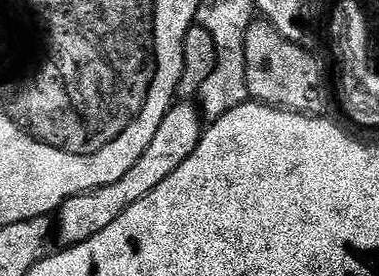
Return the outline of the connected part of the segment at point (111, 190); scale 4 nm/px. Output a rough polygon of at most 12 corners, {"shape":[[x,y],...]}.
{"shape":[[196,101],[163,116],[155,140],[115,184],[55,214],[66,247],[99,236],[155,192],[203,133]]}

